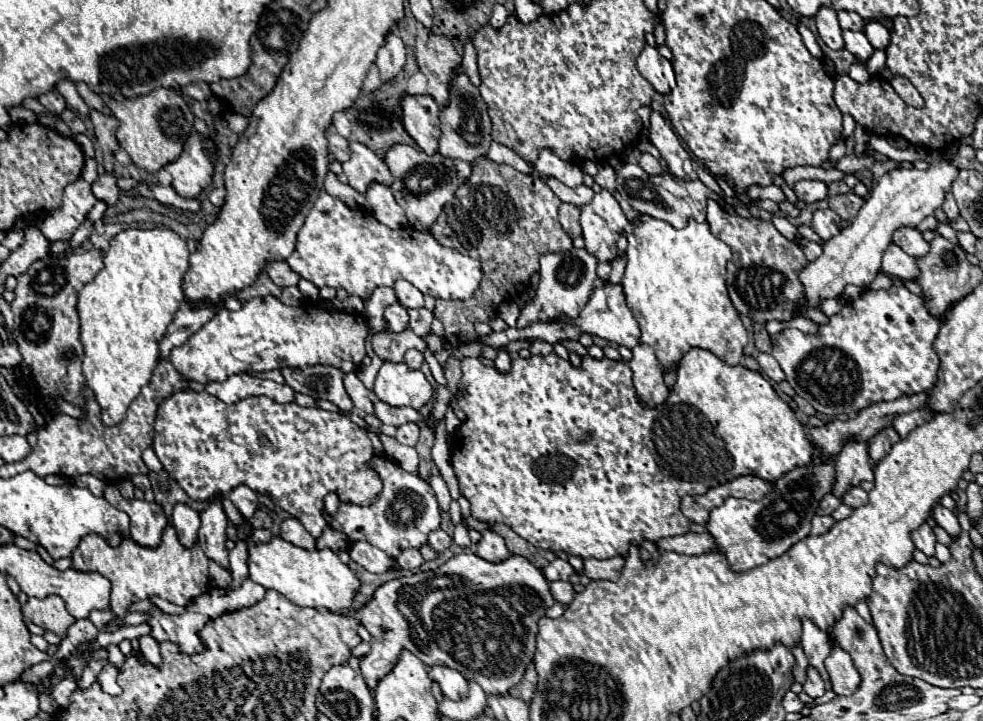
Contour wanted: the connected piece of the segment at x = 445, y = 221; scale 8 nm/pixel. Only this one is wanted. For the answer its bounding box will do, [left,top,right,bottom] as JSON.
[433,157,573,341]

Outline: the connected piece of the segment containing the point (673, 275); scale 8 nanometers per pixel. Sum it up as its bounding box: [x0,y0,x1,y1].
[623,215,747,369]

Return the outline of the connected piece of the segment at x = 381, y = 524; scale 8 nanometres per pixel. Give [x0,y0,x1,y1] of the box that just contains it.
[325,455,441,559]

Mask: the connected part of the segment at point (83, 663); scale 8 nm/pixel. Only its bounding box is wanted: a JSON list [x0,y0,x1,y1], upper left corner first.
[65,641,109,681]

